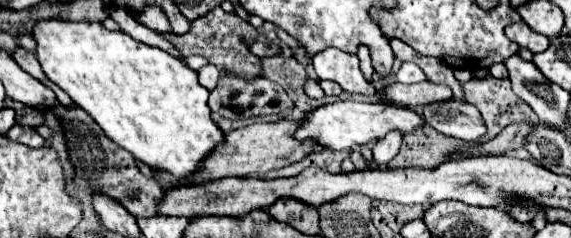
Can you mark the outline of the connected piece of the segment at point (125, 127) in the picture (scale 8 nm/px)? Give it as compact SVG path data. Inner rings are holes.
M41 19L33 27L33 37L37 41L35 55L47 79L61 87L77 107L85 109L109 139L153 169L165 169L179 179L191 177L201 161L223 141L223 131L213 123L207 105L209 91L199 85L193 69L169 53L139 43L123 31L109 31L101 23L91 21Z

